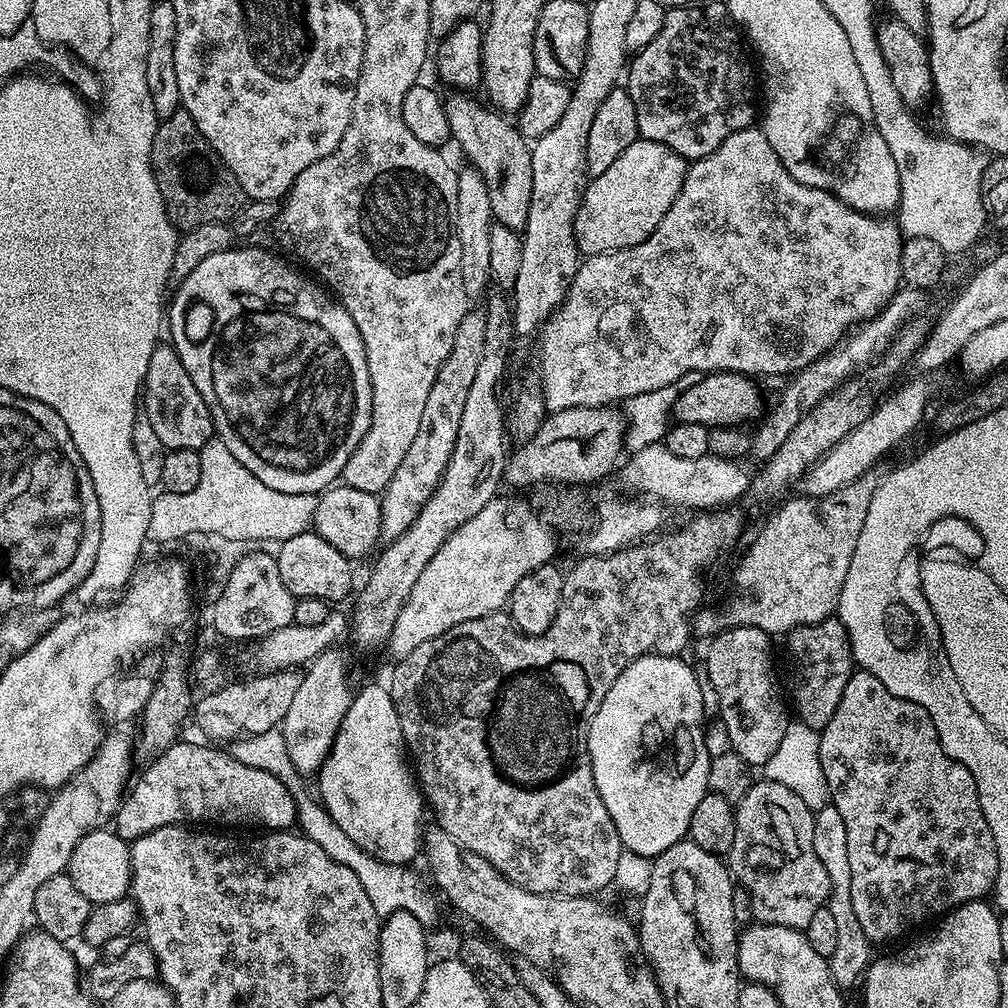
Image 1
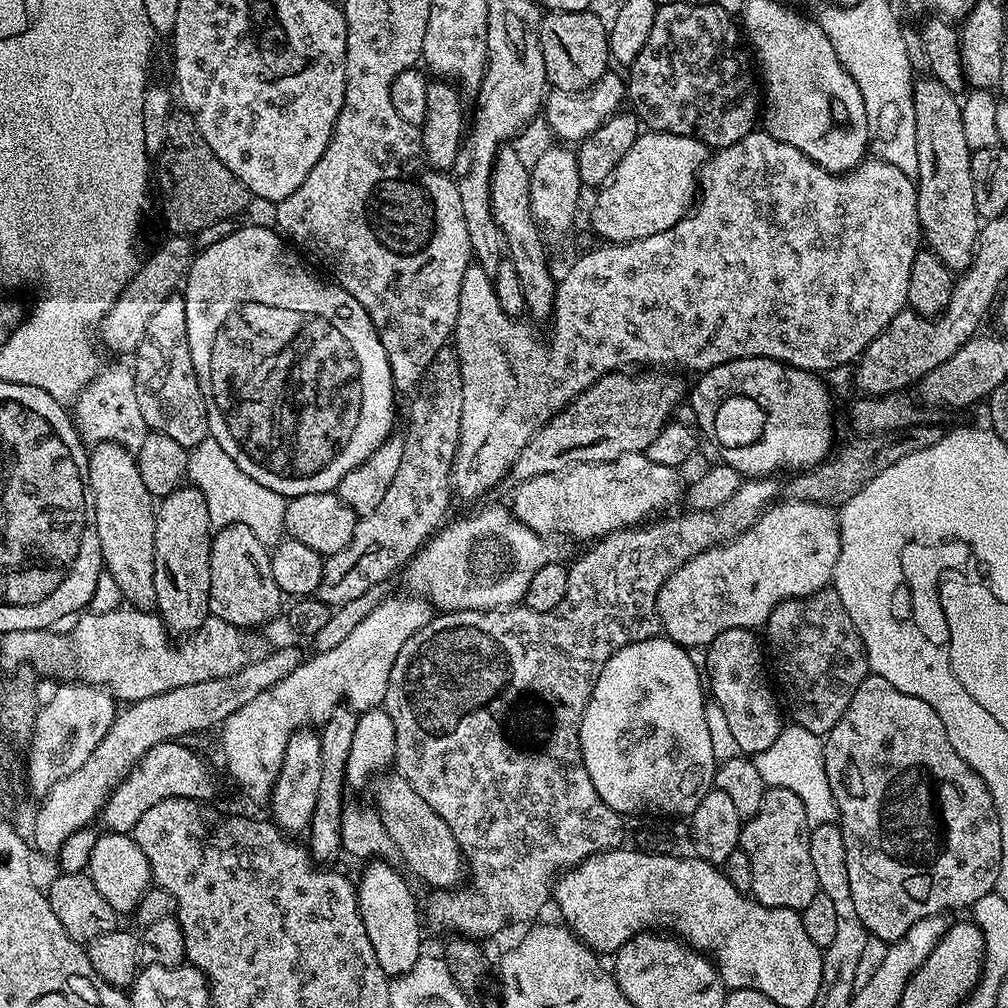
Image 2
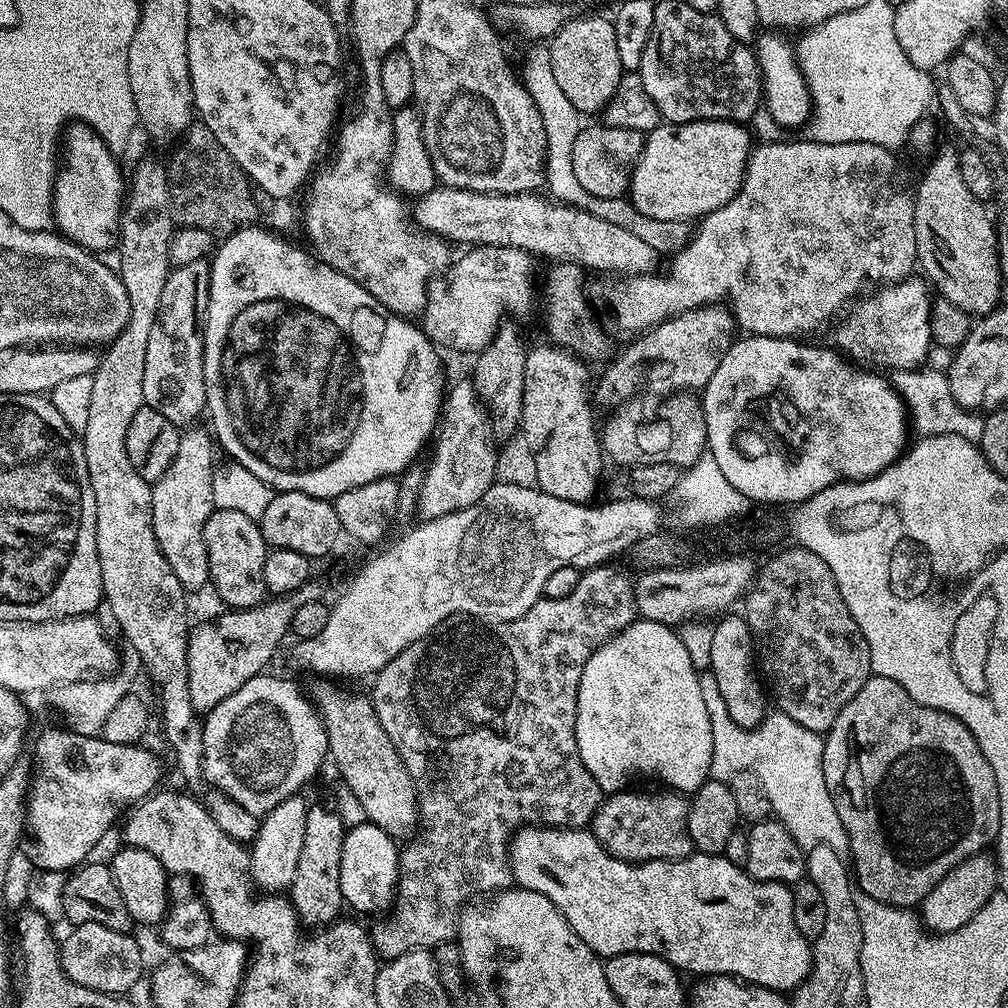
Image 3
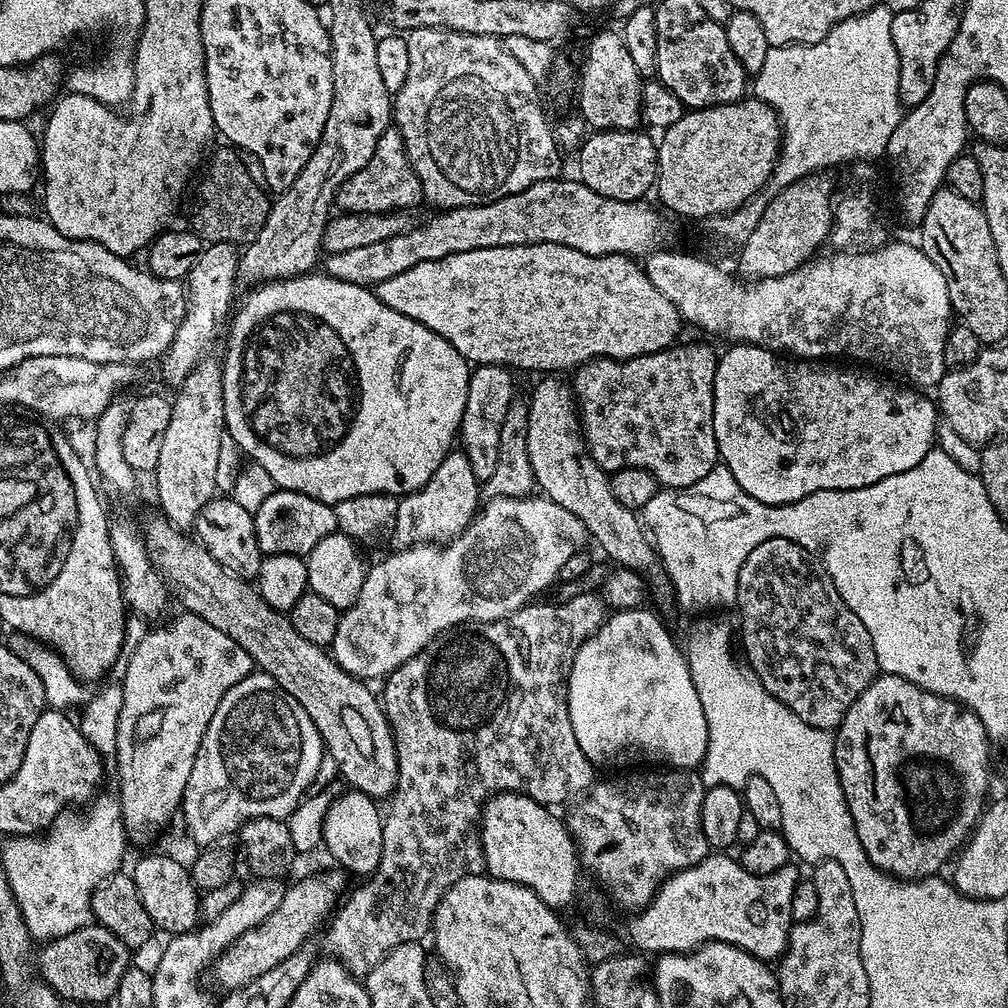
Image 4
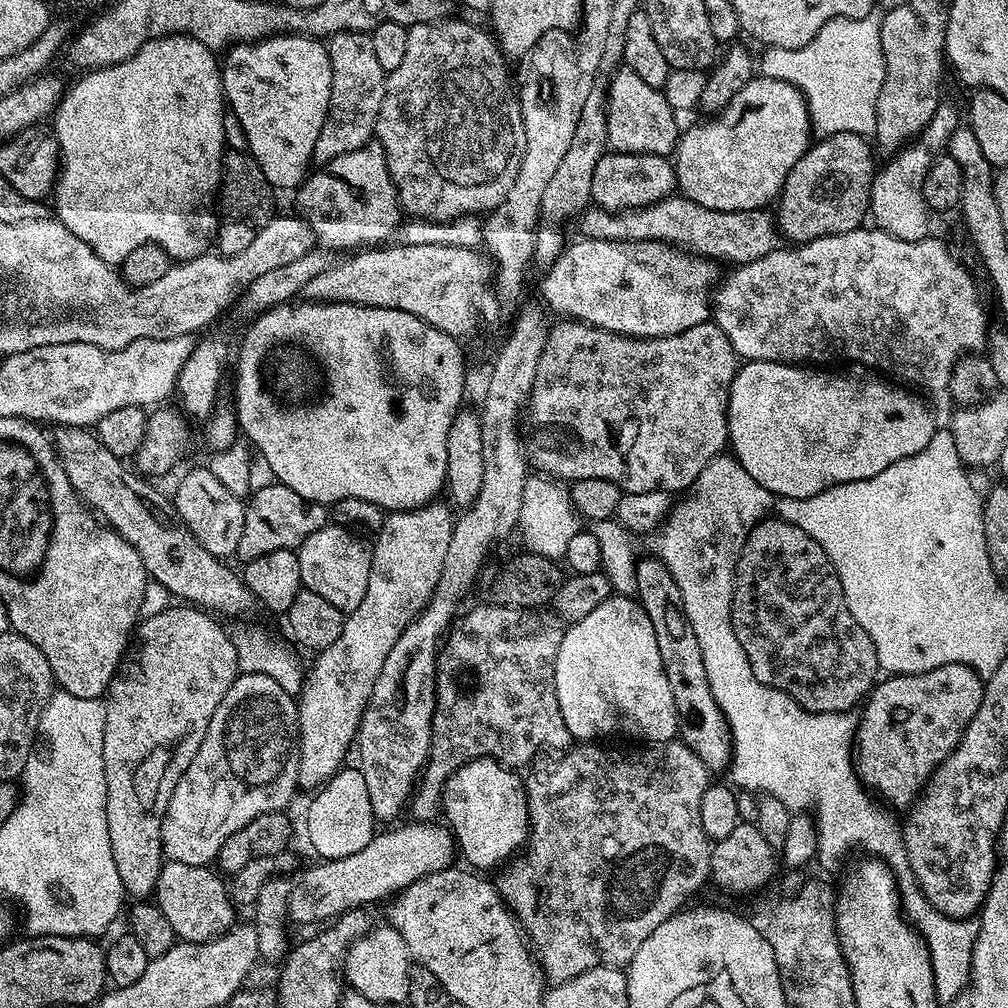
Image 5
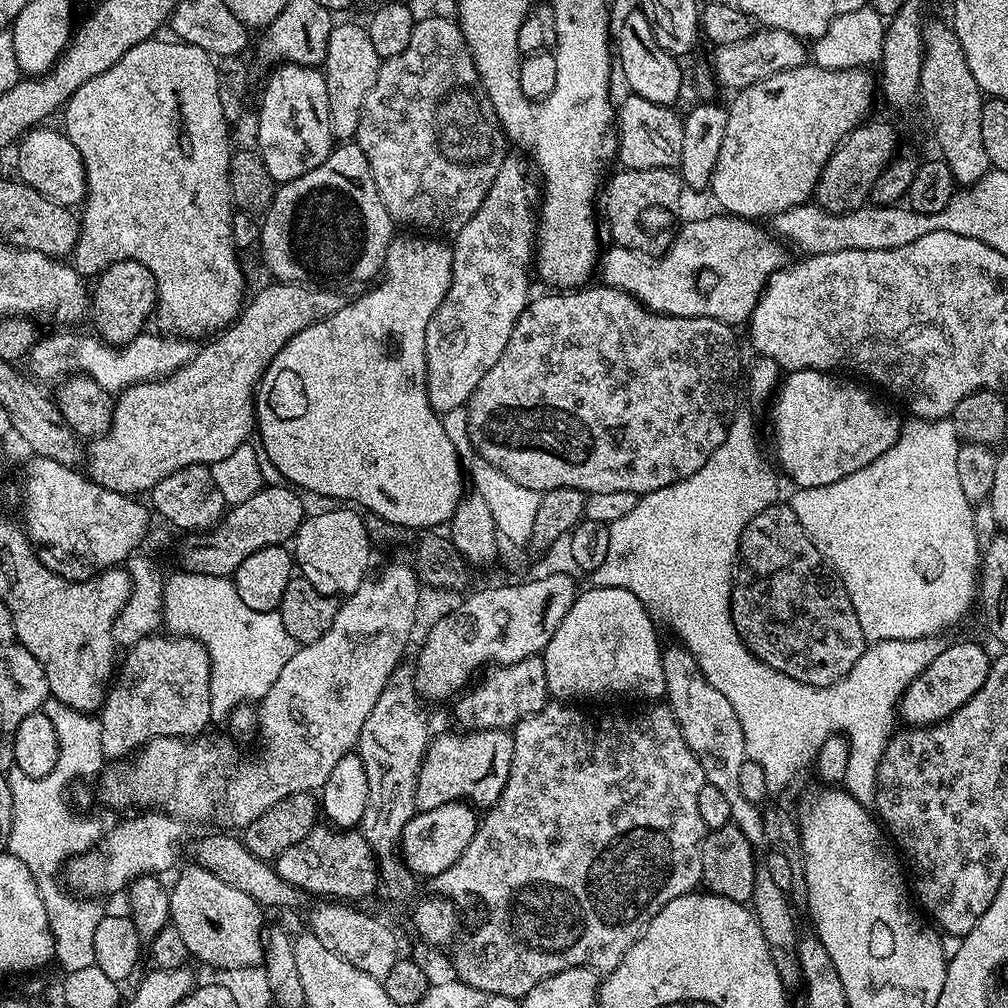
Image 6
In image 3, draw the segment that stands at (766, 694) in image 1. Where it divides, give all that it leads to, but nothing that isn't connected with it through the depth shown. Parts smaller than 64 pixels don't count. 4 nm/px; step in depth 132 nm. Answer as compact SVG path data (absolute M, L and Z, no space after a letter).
M732 614L721 615L719 617L721 620L718 622L715 621L712 629L712 637L710 638L710 674L714 678L714 682L718 682L718 690L726 702L728 713L734 717L736 723L742 728L755 728L766 715L766 709L764 709L766 688L762 683L761 677L758 675L756 653L752 646L752 631L750 630L748 621L740 614L736 614L736 616L728 615Z

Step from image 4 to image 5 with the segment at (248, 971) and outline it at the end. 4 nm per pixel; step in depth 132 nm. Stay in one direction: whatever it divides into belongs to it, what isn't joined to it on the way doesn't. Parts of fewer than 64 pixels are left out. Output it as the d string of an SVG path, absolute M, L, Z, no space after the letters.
M408 822L405 828L373 835L369 844L358 850L358 854L316 862L320 864L306 869L300 877L295 877L288 907L289 917L300 924L319 925L351 908L372 906L375 900L387 901L416 880L449 867L453 863L454 837L447 827L432 827L436 826L424 822Z

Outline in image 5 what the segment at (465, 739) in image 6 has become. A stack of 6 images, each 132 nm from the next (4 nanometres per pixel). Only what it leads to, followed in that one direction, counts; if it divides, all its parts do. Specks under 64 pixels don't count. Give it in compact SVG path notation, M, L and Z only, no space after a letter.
M485 758L463 764L444 784L443 817L448 818L446 824L459 855L461 852L473 864L469 864L473 869L499 869L527 845L530 835L528 794L525 781L516 776L519 775L513 769Z

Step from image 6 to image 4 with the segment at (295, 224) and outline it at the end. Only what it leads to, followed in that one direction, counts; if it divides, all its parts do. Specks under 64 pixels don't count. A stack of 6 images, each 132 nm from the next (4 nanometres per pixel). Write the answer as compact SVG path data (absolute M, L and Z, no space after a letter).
M389 126L382 134L382 138L378 138L378 146L374 150L370 162L366 162L366 166L362 166L362 170L355 172L336 191L335 203L344 207L341 209L363 214L366 212L386 213L412 210L415 209L416 203L421 203L423 200L422 182L412 169L412 163L408 160L402 134L395 126Z

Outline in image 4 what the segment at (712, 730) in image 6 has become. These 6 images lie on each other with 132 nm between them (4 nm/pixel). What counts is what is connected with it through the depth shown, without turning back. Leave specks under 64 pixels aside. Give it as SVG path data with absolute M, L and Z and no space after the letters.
M552 374L537 379L540 381L532 392L532 400L527 401L526 444L536 488L547 499L553 500L558 506L577 516L584 523L585 533L600 543L605 557L613 556L619 567L629 568L643 576L650 589L651 599L656 599L655 607L661 613L668 612L671 608L675 609L676 591L672 579L666 574L641 517L633 509L622 506L618 498L614 498L609 473L600 468L598 462L594 462L582 435L578 401L571 387L565 381L563 384L556 379L560 378Z

